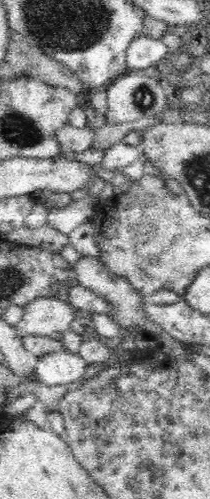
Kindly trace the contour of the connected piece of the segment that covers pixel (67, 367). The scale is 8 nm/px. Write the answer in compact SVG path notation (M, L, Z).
M51 353L38 359L34 369L34 378L45 385L67 385L83 377L89 363L79 354Z

